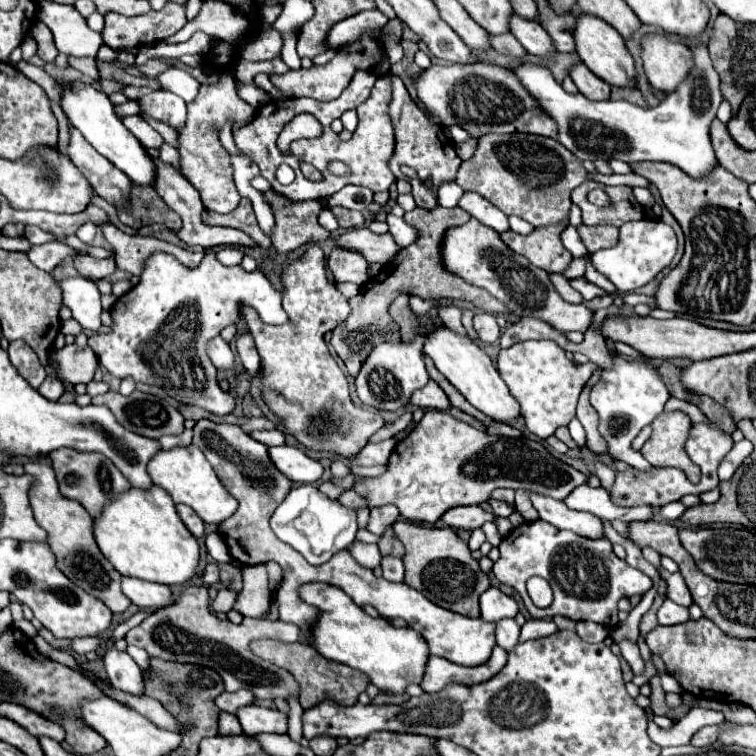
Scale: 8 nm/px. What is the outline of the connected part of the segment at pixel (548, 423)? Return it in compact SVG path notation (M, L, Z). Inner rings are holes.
M552 340L520 342L510 346L508 350L500 350L498 356L498 372L506 382L510 394L520 404L520 416L524 418L524 426L540 440L552 436L556 428L570 424L576 414L582 386L588 382L594 370L602 370L602 366L594 362L574 366L566 358L564 350L560 350L560 346Z

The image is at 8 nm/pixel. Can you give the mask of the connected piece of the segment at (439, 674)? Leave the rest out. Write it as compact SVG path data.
M496 646L488 662L484 662L480 666L474 666L474 668L466 668L466 666L458 666L450 660L444 660L444 658L438 658L438 656L430 654L428 662L426 662L424 678L420 682L420 688L424 692L438 692L448 682L466 682L466 684L486 682L488 678L498 674L500 668L504 668L506 658L508 658L508 652L500 646Z

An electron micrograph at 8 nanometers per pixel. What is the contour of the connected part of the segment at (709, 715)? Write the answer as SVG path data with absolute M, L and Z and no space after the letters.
M650 708L646 710L648 714L648 736L652 738L652 742L656 742L658 746L680 746L680 744L690 744L692 736L710 724L720 724L724 722L722 712L714 712L714 710L704 710L704 708L694 708L690 710L683 718L676 722L672 728L662 730L660 726L656 726L652 722L652 712Z

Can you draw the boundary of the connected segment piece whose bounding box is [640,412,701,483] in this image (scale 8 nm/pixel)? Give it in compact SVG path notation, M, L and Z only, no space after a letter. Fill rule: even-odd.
M664 412L652 422L652 436L642 446L642 456L652 466L674 466L686 472L692 483L698 483L701 472L684 454L684 442L690 430L690 418L684 412Z

